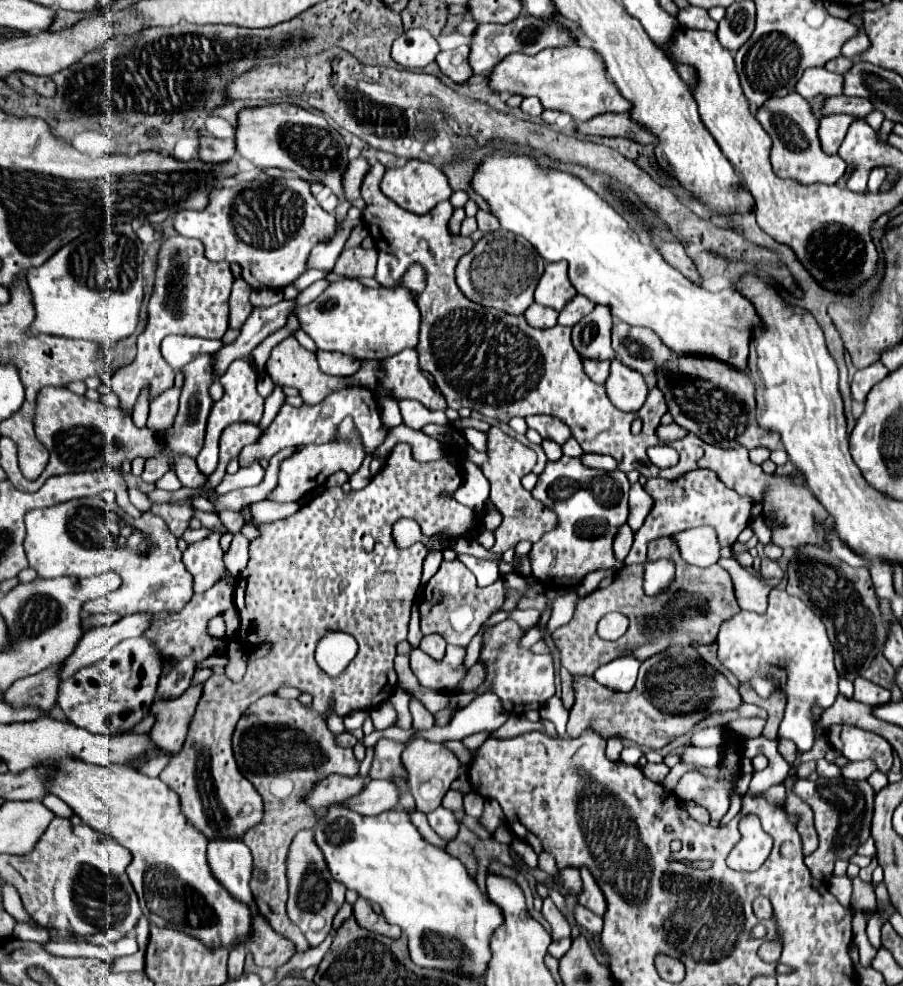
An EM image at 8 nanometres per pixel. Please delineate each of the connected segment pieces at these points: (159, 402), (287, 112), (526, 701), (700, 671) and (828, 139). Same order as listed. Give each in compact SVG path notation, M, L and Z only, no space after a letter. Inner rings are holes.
M172 387L162 393L162 397L156 397L156 401L150 403L150 417L148 417L148 427L150 429L168 429L174 421L176 409L178 409L178 397L182 393L182 387Z
M272 103L264 107L244 107L238 113L238 125L236 125L236 153L250 163L258 167L280 167L280 169L290 169L298 177L306 181L320 181L328 185L340 199L344 197L342 191L342 173L346 169L348 157L346 157L346 141L344 137L328 125L328 121L322 115L310 113L302 107L296 107L292 103Z
M502 621L490 631L484 633L482 639L482 657L486 661L486 681L478 687L478 693L492 687L494 693L500 697L502 707L508 713L522 715L528 709L540 709L552 695L554 695L554 665L550 655L534 655L528 649L520 649L518 641L524 635L514 621Z
M680 645L646 659L640 665L634 689L628 693L612 691L592 681L592 677L574 677L574 689L576 703L570 709L568 719L570 737L580 737L586 729L592 729L604 739L618 735L650 749L660 749L670 739L690 731L710 711L728 711L742 703L740 693L724 679L724 675L710 665L706 667L706 661L702 661L694 647ZM652 673L658 673L658 685L656 679L652 679Z
M828 115L828 117L820 117L820 129L818 129L818 137L820 137L820 147L824 149L824 153L834 155L852 123L852 115Z

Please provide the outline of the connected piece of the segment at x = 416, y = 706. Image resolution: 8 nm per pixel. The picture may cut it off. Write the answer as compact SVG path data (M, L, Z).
M408 691L410 693L410 713L412 713L412 727L416 729L416 731L420 731L420 729L432 729L434 725L436 725L436 719L434 719L434 715L422 705L422 701L416 697L416 695L412 695L412 691Z

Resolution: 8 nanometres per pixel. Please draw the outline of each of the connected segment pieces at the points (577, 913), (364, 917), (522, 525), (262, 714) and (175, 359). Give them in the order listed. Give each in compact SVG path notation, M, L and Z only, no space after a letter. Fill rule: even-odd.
M576 903L576 907L574 907L574 921L576 921L580 927L588 929L590 933L600 933L600 931L602 931L602 917L598 917L598 915L592 913L590 909L582 907L580 903Z
M358 897L358 901L354 903L354 917L356 917L356 923L368 931L374 931L374 933L380 933L380 935L386 935L390 939L398 939L402 935L402 931L396 927L396 925L390 925L384 921L382 915L374 913L372 907L368 905L366 899Z
M494 425L486 431L486 439L488 439L486 441L488 461L482 463L480 469L486 475L486 479L490 481L490 497L496 499L496 509L502 513L502 523L494 531L496 543L490 551L506 553L508 549L516 547L516 543L520 543L520 541L536 543L544 533L552 531L558 525L558 517L556 517L556 513L552 513L552 509L546 509L544 503L536 501L532 497L532 493L526 491L520 483L522 477L528 475L532 471L532 467L536 465L536 453L530 447L508 437Z
M264 695L248 707L236 725L232 743L238 769L264 799L264 817L260 825L244 833L244 843L254 857L254 869L264 875L264 879L252 875L252 895L260 915L264 915L286 939L294 941L298 951L304 951L310 945L286 915L288 891L284 859L296 835L296 811L292 811L292 805L296 809L296 791L308 791L308 781L324 779L324 771L356 777L360 765L350 747L342 749L334 743L334 735L328 731L326 721L318 713L302 707L296 699L280 699L274 695Z
M168 335L162 341L162 355L168 361L168 365L174 371L178 371L184 365L188 365L188 361L192 361L192 357L196 357L196 353L214 353L220 347L224 347L222 341L200 339L200 337Z

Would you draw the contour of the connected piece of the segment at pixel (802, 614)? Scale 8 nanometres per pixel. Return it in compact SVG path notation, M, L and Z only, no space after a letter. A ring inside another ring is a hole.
M772 589L768 595L766 613L760 615L752 611L740 611L738 615L734 615L730 621L726 621L720 627L716 643L718 643L720 663L726 669L730 669L740 683L750 683L750 687L756 689L756 693L766 699L774 693L782 693L786 697L786 708L778 729L778 738L792 739L798 751L808 751L814 743L812 707L818 705L822 709L828 709L838 695L838 673L834 667L834 649L820 617L816 617L812 609L804 605L798 597L792 597L782 589Z

